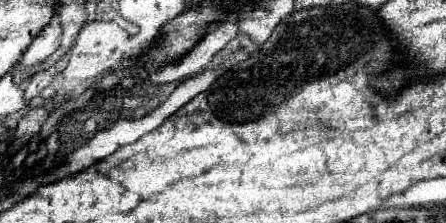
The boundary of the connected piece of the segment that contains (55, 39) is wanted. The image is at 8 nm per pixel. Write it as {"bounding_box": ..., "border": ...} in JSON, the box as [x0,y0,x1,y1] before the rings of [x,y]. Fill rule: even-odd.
{"bounding_box":[22,16,62,66],"border":[[[54,16],[50,24],[38,34],[38,38],[34,38],[30,48],[24,52],[22,66],[40,64],[42,60],[46,60],[60,46],[60,40],[62,40],[62,24],[60,16]]]}

